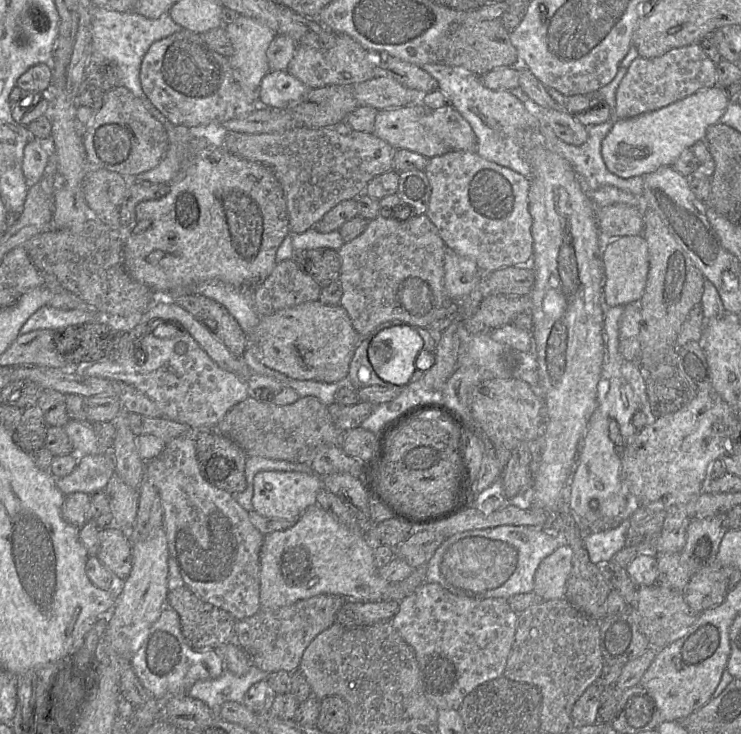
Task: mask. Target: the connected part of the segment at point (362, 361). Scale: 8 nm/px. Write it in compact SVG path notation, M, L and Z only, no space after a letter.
M394 320L382 323L377 326L369 335L362 338L358 344L355 353L351 359L349 372L346 379L348 379L354 387L362 388L371 385L381 385L387 384L382 380L374 371L369 359L368 359L368 347L373 339L373 337L382 329L390 327L395 324L403 324L402 321Z

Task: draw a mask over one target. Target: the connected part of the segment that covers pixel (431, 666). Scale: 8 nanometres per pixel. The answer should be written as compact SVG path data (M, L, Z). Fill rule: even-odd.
M425 582L418 588L416 588L416 590L411 595L405 597L400 601L399 610L397 614L392 618L392 624L398 631L400 636L404 639L404 641L408 645L410 645L415 652L419 666L422 688L427 699L438 710L457 711L464 698L474 689L490 680L503 676L503 672L515 638L518 615L519 613L515 612L510 607L506 598L473 599L468 597L461 597L452 594L447 589L443 588L440 584Z

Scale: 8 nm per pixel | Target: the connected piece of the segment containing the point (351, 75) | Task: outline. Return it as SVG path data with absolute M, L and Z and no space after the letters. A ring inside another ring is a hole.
M337 34L337 42L330 49L298 45L287 71L308 88L322 88L329 85L354 86L384 76L384 70L378 66L376 56L347 34Z

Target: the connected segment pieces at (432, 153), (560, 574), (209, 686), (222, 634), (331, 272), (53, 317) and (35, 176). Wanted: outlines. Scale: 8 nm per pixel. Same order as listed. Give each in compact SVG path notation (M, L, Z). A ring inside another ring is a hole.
M418 102L400 108L380 110L376 115L372 133L390 144L394 149L407 149L428 159L443 155L449 152L450 148L421 123L421 118L427 112L428 110Z
M564 543L543 559L534 575L534 593L543 601L561 599L572 569L572 549Z
M254 665L242 676L225 669L218 678L197 681L188 689L187 694L204 702L215 715L218 715L223 703L242 703L249 688L259 681L266 680L268 675L269 673Z
M178 587L168 592L167 606L173 608L180 617L181 630L186 643L195 650L205 651L235 642L235 625L237 620L227 611L202 601L188 587Z
M294 249L291 259L321 287L339 280L341 257L334 249Z
M44 305L32 314L20 329L20 334L39 329L62 330L99 319L99 313L91 307L62 310Z
M40 139L30 140L24 148L22 171L28 187L31 187L45 175L45 168L52 156L52 142L43 143Z

